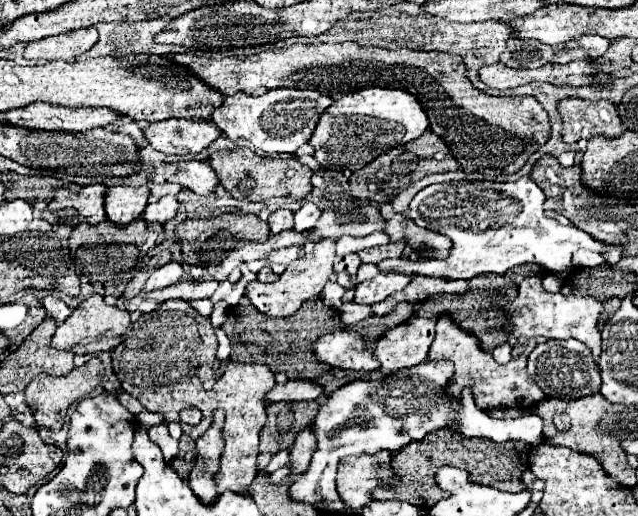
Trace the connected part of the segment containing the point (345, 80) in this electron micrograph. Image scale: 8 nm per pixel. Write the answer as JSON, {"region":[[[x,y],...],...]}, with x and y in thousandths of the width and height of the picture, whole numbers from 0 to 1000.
{"region":[[[545,79],[520,87],[458,87],[448,95],[351,114],[310,110],[304,103],[266,107],[266,114],[298,130],[304,145],[351,184],[386,176],[401,188],[436,169],[492,172],[520,192],[583,165],[643,176],[661,200],[674,250],[702,277],[721,328],[730,335],[749,331],[765,351],[790,351],[790,343],[809,335],[862,266],[859,223],[837,188],[762,184],[730,149],[724,110],[696,99],[649,99],[636,91],[614,99],[599,91],[567,91]]]}

